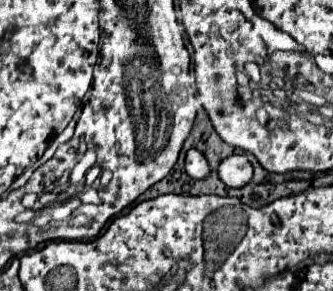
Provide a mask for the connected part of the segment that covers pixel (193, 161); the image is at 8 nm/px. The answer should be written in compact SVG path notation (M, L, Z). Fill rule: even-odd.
M189 150L187 158L185 158L185 170L193 180L203 180L209 176L211 168L207 158L199 152L199 150Z

